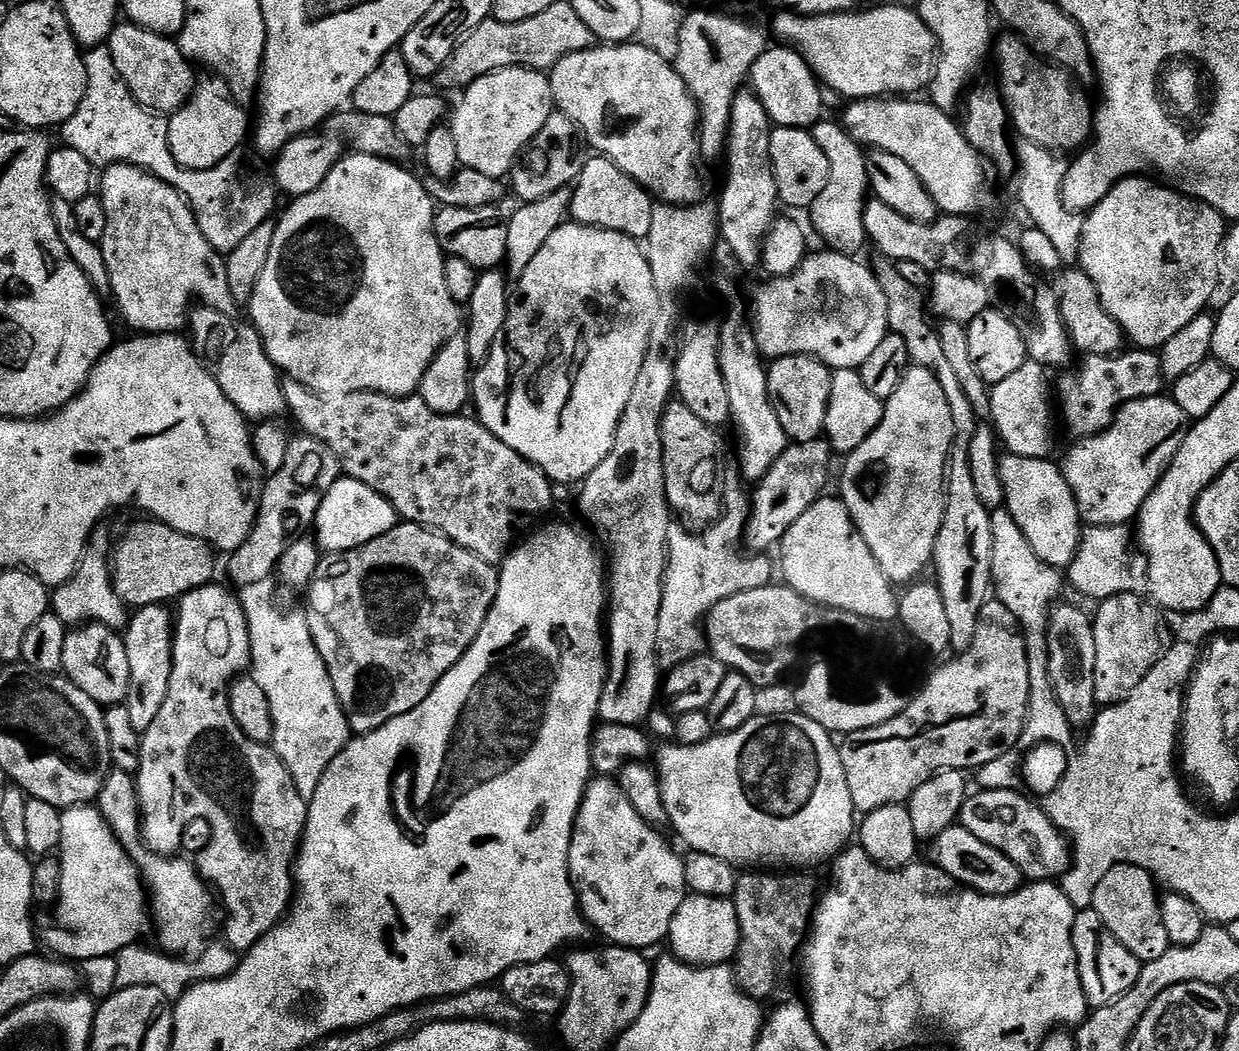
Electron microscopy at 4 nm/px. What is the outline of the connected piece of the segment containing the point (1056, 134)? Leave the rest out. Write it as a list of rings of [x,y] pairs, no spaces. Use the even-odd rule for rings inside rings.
[[[1004,34],[1000,45],[995,45],[996,68],[1000,71],[1000,84],[998,91],[1004,98],[1008,109],[1008,118],[1013,129],[1020,131],[1021,141],[1037,144],[1057,154],[1075,153],[1083,149],[1094,136],[1094,104],[1088,101],[1088,96],[1083,92],[1071,72],[1039,57],[1019,36]]]

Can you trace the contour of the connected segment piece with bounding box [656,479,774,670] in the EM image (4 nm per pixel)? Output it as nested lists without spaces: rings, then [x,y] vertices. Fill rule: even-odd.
[[[729,479],[725,483],[724,510],[709,528],[694,532],[679,522],[673,522],[668,531],[668,565],[664,571],[656,647],[661,669],[671,670],[701,655],[706,644],[706,632],[702,625],[718,602],[773,583],[772,564],[767,560],[769,557],[745,550],[744,531],[752,512],[752,502],[749,489],[744,489],[745,485],[736,480]]]

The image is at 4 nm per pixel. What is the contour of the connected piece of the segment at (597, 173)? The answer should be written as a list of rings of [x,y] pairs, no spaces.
[[[599,154],[585,159],[582,174],[572,188],[571,219],[592,228],[605,228],[618,234],[631,236],[637,242],[647,241],[650,234],[650,218],[654,207],[653,197],[634,178],[630,178],[614,162]]]

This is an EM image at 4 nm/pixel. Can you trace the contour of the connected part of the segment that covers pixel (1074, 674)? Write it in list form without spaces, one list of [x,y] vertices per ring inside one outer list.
[[[1057,603],[1048,616],[1048,677],[1054,686],[1056,701],[1064,711],[1065,721],[1073,729],[1084,730],[1096,719],[1098,711],[1094,694],[1094,662],[1098,662],[1098,646],[1094,646],[1093,617],[1064,603]]]

